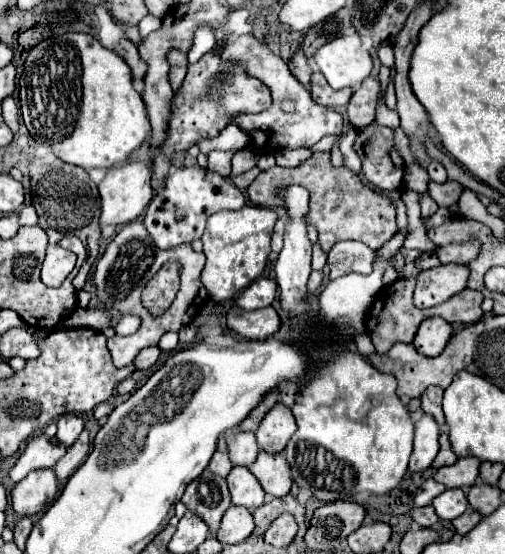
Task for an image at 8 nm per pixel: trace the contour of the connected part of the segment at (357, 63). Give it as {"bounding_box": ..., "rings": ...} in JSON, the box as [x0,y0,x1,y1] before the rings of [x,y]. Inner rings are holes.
{"bounding_box":[314,34,372,90],"rings":[[[358,34],[342,36],[328,42],[328,46],[322,46],[322,50],[314,54],[314,60],[320,72],[326,76],[328,84],[336,90],[340,88],[358,90],[358,86],[372,72],[370,52],[362,46]]]}

